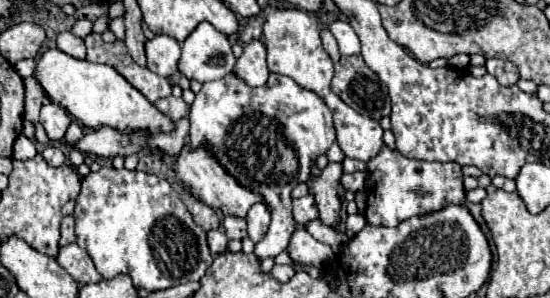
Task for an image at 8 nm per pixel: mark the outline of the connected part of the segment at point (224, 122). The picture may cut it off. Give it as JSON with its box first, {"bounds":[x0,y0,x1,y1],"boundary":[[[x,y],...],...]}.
{"bounds":[190,73,336,259],"boundary":[[[230,73],[218,81],[204,83],[190,107],[190,145],[194,149],[206,145],[212,157],[226,169],[226,173],[232,175],[242,187],[258,193],[272,211],[270,235],[266,235],[260,243],[256,243],[254,249],[254,255],[258,255],[260,259],[276,257],[280,251],[286,249],[286,243],[290,241],[290,231],[294,231],[294,219],[290,215],[292,207],[290,191],[298,183],[306,183],[310,179],[310,165],[316,161],[320,153],[328,151],[334,139],[336,133],[326,103],[322,103],[318,95],[302,89],[298,83],[294,83],[290,77],[284,75],[272,73],[266,85],[252,89]]]}

